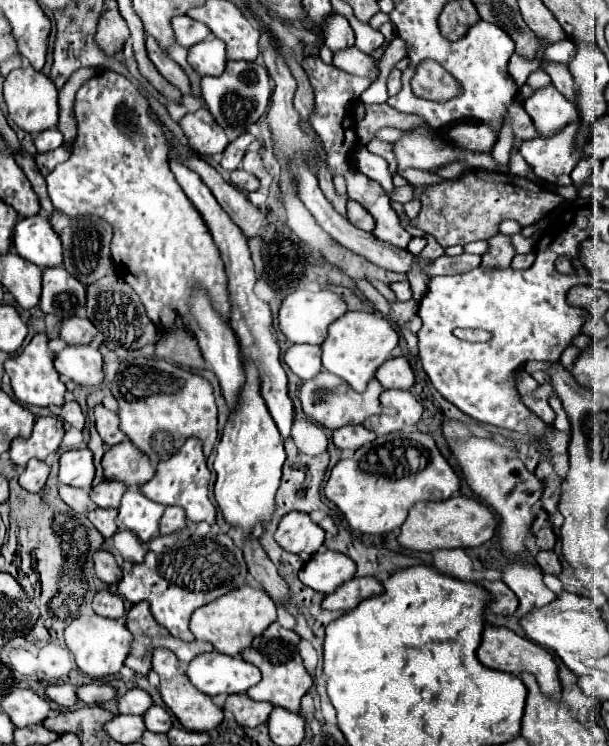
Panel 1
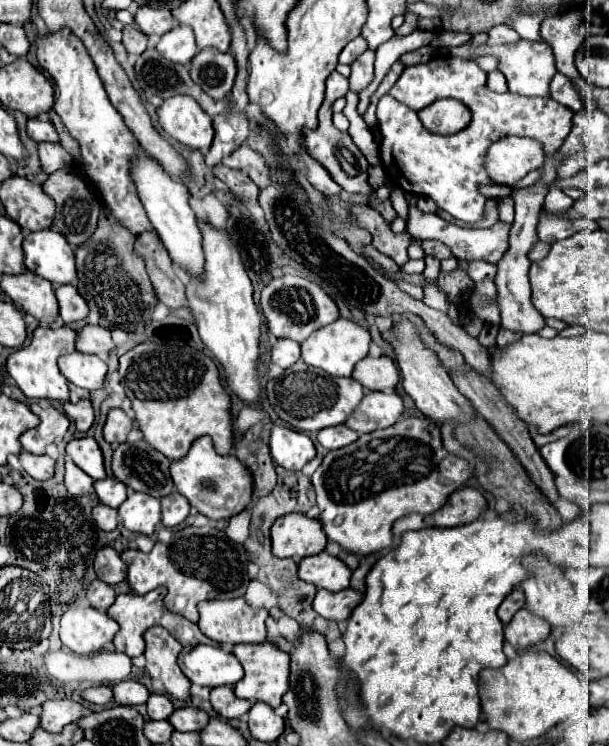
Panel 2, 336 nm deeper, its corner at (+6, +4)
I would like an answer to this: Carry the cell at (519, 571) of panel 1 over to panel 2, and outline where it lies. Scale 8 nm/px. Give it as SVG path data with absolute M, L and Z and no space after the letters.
M523 608L505 626L505 640L515 650L525 650L529 646L543 642L549 636L549 632L551 632L551 626L545 620L539 620L535 614Z

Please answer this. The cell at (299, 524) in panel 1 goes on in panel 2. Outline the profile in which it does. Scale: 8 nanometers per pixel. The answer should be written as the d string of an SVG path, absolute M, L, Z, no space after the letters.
M287 514L277 518L271 528L273 554L277 558L305 558L309 554L319 554L325 550L327 536L321 522L307 518L305 514Z

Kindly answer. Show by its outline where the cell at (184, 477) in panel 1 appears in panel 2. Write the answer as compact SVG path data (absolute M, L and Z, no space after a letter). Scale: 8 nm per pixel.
M209 436L197 438L191 444L191 450L187 452L187 456L171 464L171 478L177 490L189 500L193 508L197 508L197 512L215 520L231 518L243 512L253 498L251 472L247 472L247 468L239 464L237 456L219 456Z

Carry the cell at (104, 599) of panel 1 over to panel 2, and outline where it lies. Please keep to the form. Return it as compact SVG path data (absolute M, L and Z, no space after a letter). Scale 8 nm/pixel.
M93 580L91 584L89 584L89 590L87 590L87 598L89 598L89 602L91 602L91 606L93 608L97 608L97 610L107 610L113 602L115 602L115 590L109 586L109 584L105 584L103 580Z

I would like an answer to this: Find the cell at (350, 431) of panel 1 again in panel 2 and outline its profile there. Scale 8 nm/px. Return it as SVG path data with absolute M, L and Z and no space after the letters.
M345 424L331 426L331 428L323 428L323 430L317 434L317 440L319 440L319 444L321 444L325 450L343 448L343 446L355 442L357 438L359 438L359 434L353 432L353 430L349 430Z

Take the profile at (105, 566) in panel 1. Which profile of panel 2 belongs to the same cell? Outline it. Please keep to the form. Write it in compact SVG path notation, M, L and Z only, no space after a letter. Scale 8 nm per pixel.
M105 546L97 552L93 568L97 572L97 578L107 584L119 584L127 578L127 566L119 558L119 552L111 546Z

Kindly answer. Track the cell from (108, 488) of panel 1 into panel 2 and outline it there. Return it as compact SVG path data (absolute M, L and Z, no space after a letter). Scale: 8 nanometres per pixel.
M105 478L105 480L95 482L95 494L101 504L107 504L111 508L119 508L125 502L127 486L115 478Z

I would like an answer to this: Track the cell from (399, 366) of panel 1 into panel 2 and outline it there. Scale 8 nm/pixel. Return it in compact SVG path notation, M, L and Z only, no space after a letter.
M367 356L355 364L353 380L357 380L367 390L387 392L397 386L399 370L389 356L379 356L379 358Z

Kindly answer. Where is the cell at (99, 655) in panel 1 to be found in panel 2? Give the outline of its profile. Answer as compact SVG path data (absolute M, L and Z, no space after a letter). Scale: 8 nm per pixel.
M71 606L61 618L61 640L77 654L101 652L111 644L119 624L101 610Z

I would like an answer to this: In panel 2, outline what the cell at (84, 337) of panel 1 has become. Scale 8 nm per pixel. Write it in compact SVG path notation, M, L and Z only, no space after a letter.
M85 326L79 330L77 338L77 350L83 354L95 354L95 356L107 356L115 348L111 332L101 326Z

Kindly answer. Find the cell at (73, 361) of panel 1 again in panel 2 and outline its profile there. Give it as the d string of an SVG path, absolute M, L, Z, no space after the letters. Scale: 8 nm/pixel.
M73 352L59 358L59 370L75 386L97 390L97 388L103 388L105 384L107 364L97 356Z

